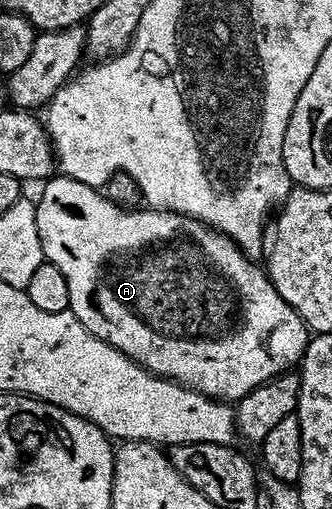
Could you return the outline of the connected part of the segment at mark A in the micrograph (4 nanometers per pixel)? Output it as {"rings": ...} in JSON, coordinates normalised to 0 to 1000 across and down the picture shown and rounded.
{"rings":[[[193,344],[151,346],[133,358],[130,369],[136,373],[123,379],[123,395],[108,397],[117,477],[136,495],[136,511],[178,525],[178,532],[190,532],[202,548],[205,613],[223,615],[238,635],[250,635],[250,642],[262,642],[274,658],[370,690],[370,697],[383,697],[398,709],[416,709],[464,741],[530,749],[533,754],[554,756],[560,764],[584,764],[590,772],[608,772],[617,780],[681,792],[723,788],[756,768],[768,768],[768,760],[804,754],[843,733],[873,731],[904,711],[937,660],[916,627],[861,595],[852,580],[840,580],[840,572],[828,572],[828,564],[810,552],[810,538],[795,527],[765,507],[747,505],[690,466],[630,448],[614,434],[590,434],[581,426],[521,418],[509,411],[458,407],[377,411],[328,395],[301,369],[238,360]]]}

